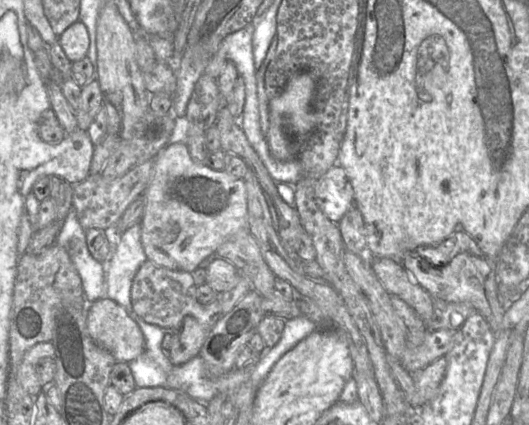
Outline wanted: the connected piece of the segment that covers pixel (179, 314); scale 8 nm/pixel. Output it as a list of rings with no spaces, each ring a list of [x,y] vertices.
[[[147,259],[132,282],[132,308],[142,320],[161,328],[177,329],[185,316],[192,316],[209,332],[224,315],[219,296],[208,304],[201,304],[196,298],[196,290],[191,273],[160,267]]]

